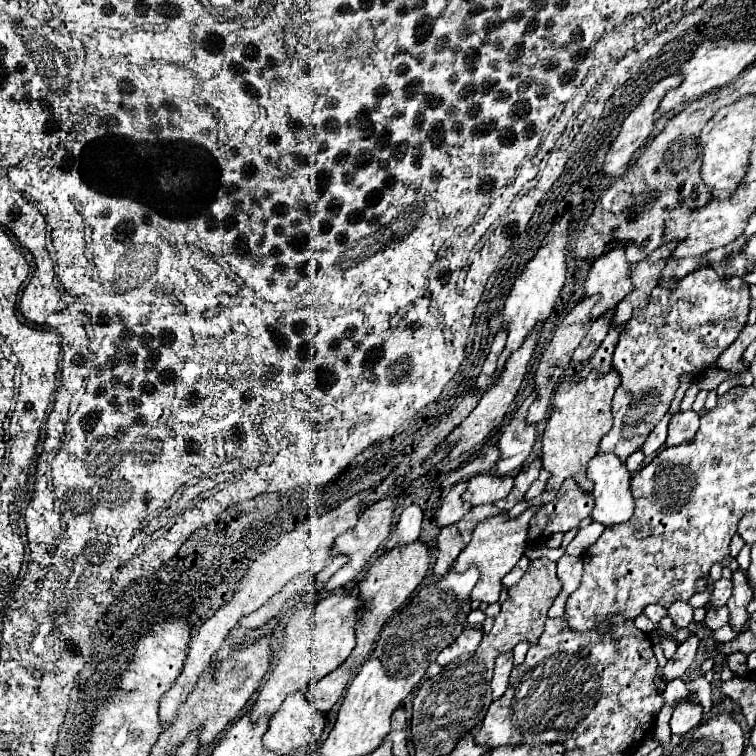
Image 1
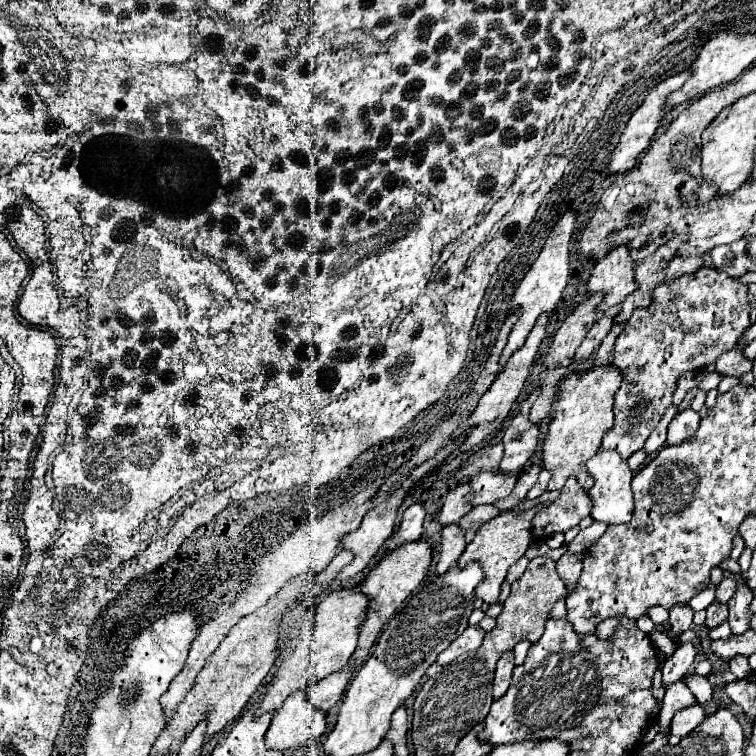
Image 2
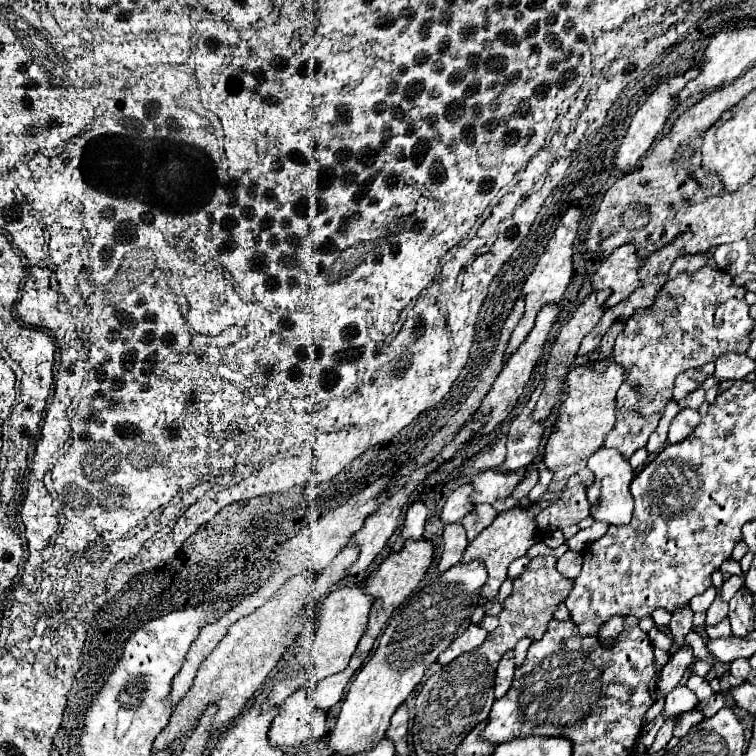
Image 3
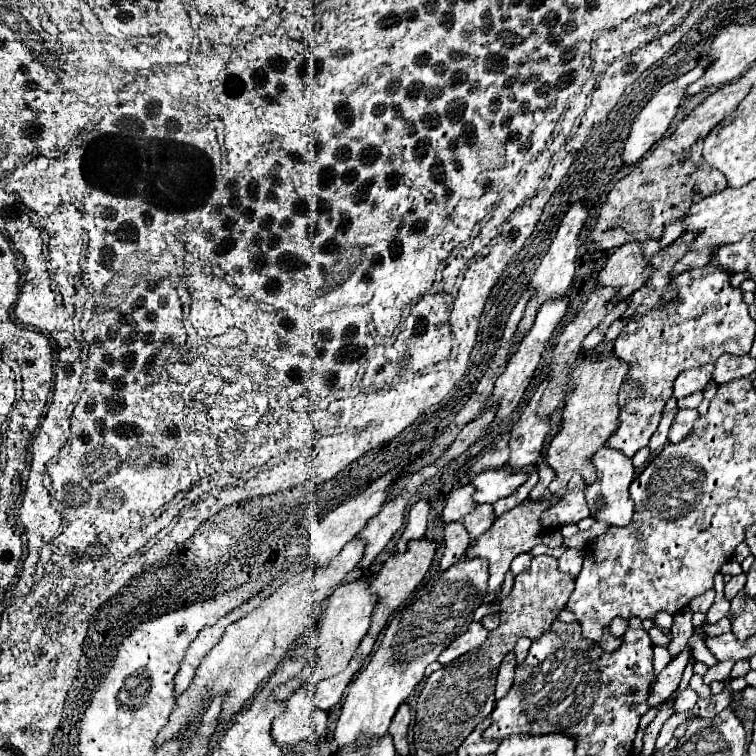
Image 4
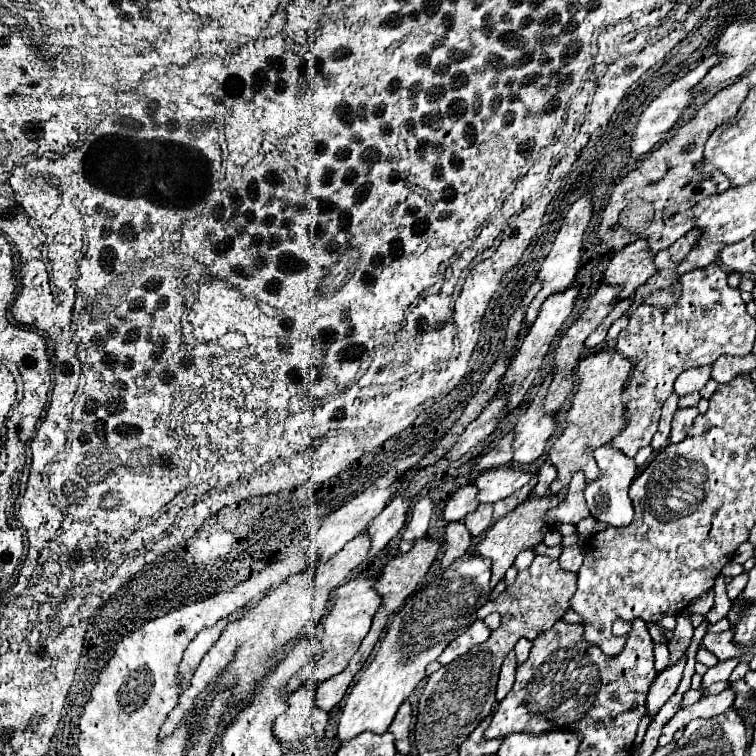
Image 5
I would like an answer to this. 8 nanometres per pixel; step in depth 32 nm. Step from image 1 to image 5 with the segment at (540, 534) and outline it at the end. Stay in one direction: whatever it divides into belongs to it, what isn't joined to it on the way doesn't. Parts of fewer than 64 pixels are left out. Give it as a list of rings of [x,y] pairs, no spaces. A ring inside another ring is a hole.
[[[576,472],[572,476],[568,496],[556,508],[552,508],[552,510],[546,512],[546,524],[548,526],[556,526],[560,522],[578,524],[582,518],[588,518],[590,510],[588,510],[586,500],[584,500],[584,488],[586,488],[584,474]]]

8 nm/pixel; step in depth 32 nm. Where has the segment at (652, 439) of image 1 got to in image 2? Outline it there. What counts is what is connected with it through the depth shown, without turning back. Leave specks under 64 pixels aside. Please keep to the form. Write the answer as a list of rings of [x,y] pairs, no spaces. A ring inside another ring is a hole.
[[[670,404],[670,408],[666,410],[666,414],[662,416],[662,420],[658,422],[658,426],[654,428],[654,432],[652,432],[652,434],[650,434],[650,438],[646,440],[646,446],[644,446],[644,450],[646,450],[648,454],[652,454],[652,452],[658,452],[658,450],[664,446],[664,442],[666,442],[666,428],[668,428],[670,420],[672,420],[676,414],[678,414],[678,406]]]

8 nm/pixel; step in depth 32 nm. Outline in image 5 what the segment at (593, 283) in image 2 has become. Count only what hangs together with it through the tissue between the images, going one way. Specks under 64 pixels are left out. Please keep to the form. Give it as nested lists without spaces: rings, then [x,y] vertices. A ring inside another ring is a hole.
[[[638,238],[636,242],[628,244],[624,250],[614,254],[602,282],[614,284],[614,286],[624,286],[624,292],[620,294],[620,298],[628,298],[654,272],[656,272],[656,264],[650,254],[648,240]]]

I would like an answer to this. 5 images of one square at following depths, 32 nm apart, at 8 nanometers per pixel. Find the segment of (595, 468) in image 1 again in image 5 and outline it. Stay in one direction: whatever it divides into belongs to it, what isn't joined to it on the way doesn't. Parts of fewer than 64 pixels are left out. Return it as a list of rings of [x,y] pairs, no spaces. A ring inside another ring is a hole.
[[[606,444],[606,446],[600,446],[594,450],[594,460],[600,468],[600,476],[586,486],[586,504],[590,508],[590,514],[598,522],[604,522],[610,526],[628,526],[632,522],[632,516],[634,516],[634,508],[632,508],[630,498],[628,498],[630,484],[636,476],[634,458],[628,458],[620,450]]]

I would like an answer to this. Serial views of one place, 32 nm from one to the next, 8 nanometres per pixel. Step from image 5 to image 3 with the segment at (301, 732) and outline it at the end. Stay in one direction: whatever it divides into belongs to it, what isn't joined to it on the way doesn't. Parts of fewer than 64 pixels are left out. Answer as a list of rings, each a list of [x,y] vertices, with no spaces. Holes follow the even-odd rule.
[[[306,688],[296,690],[280,708],[280,714],[270,726],[270,744],[276,748],[298,746],[306,740],[322,738],[326,734],[326,712],[312,704]]]

